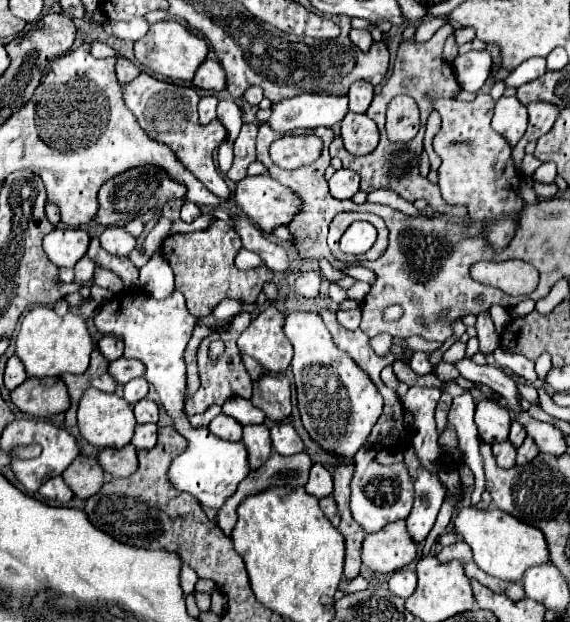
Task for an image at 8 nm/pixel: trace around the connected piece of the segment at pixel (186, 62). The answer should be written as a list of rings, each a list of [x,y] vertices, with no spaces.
[[[159,21],[149,27],[147,35],[135,41],[135,59],[143,67],[173,81],[187,81],[187,83],[193,79],[197,67],[205,61],[207,51],[209,51],[207,41],[177,21]]]

